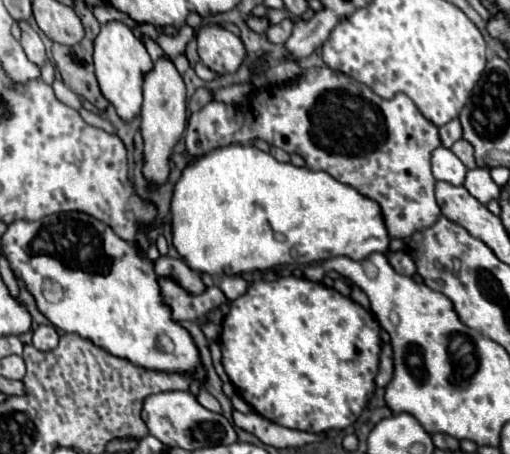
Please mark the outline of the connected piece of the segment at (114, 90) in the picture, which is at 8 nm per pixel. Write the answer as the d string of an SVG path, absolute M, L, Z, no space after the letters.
M107 22L101 26L101 32L93 42L93 62L95 62L95 76L103 96L115 106L117 114L125 122L129 122L133 116L141 112L143 76L153 68L153 60L149 58L143 42L131 32L129 26L121 22Z

